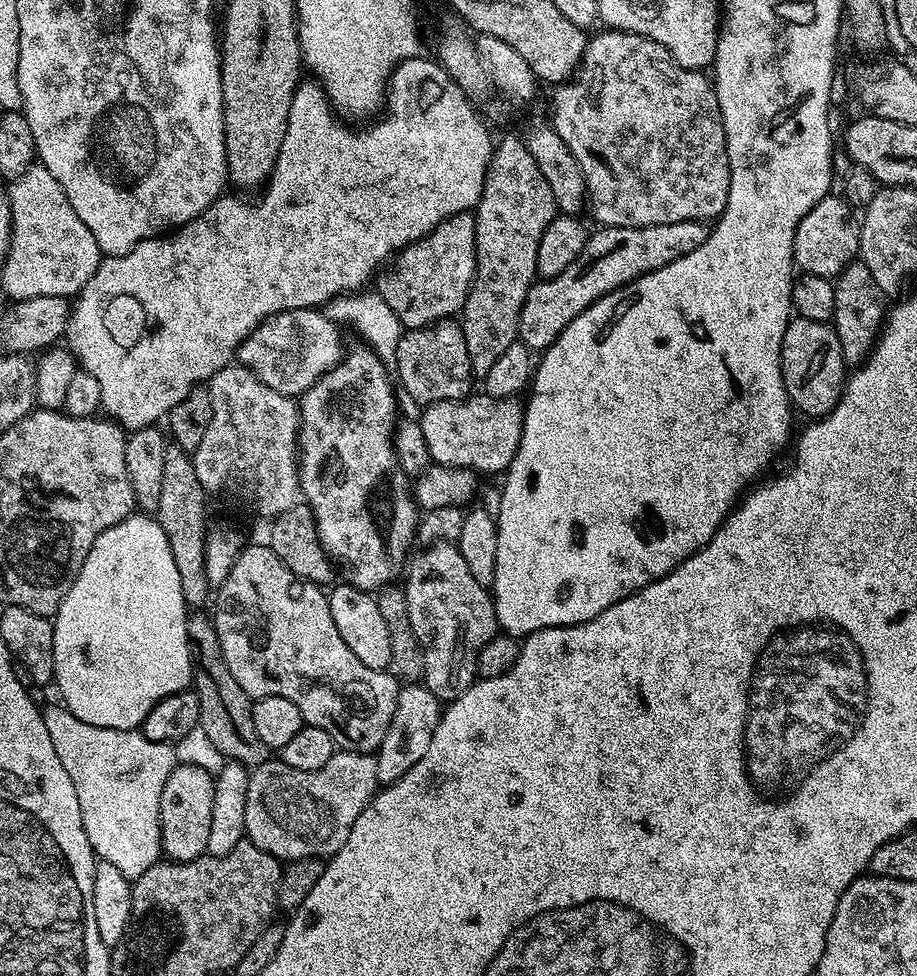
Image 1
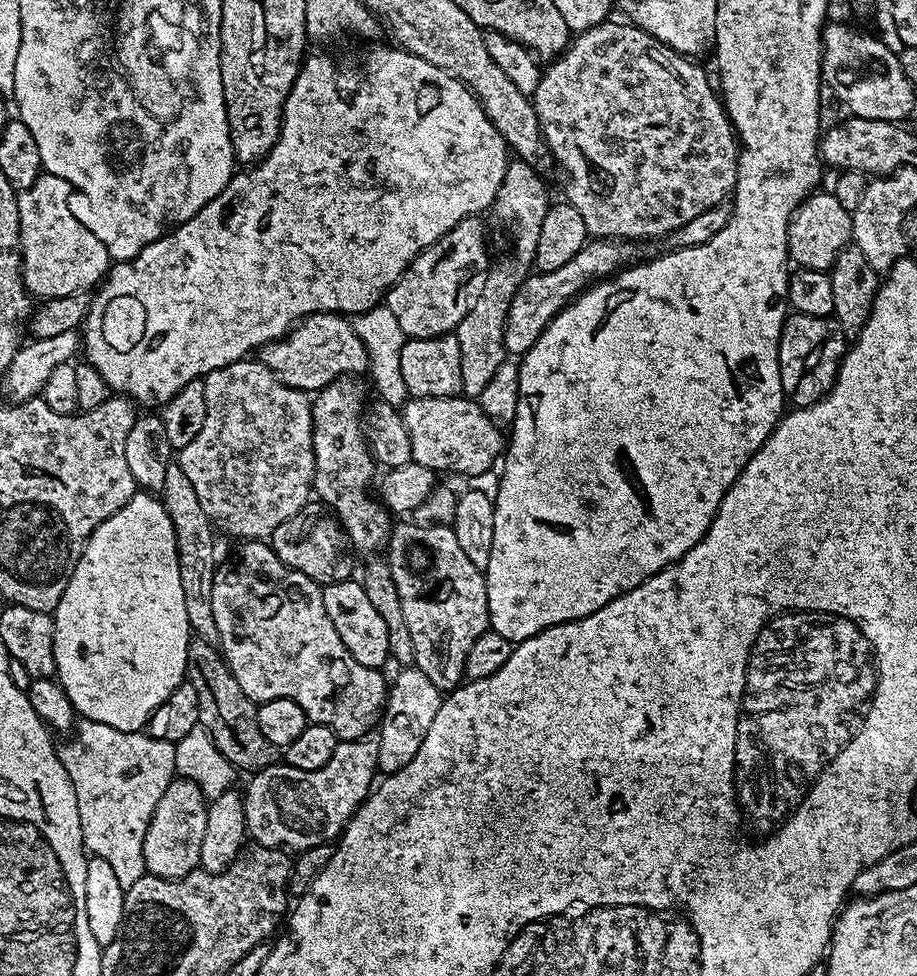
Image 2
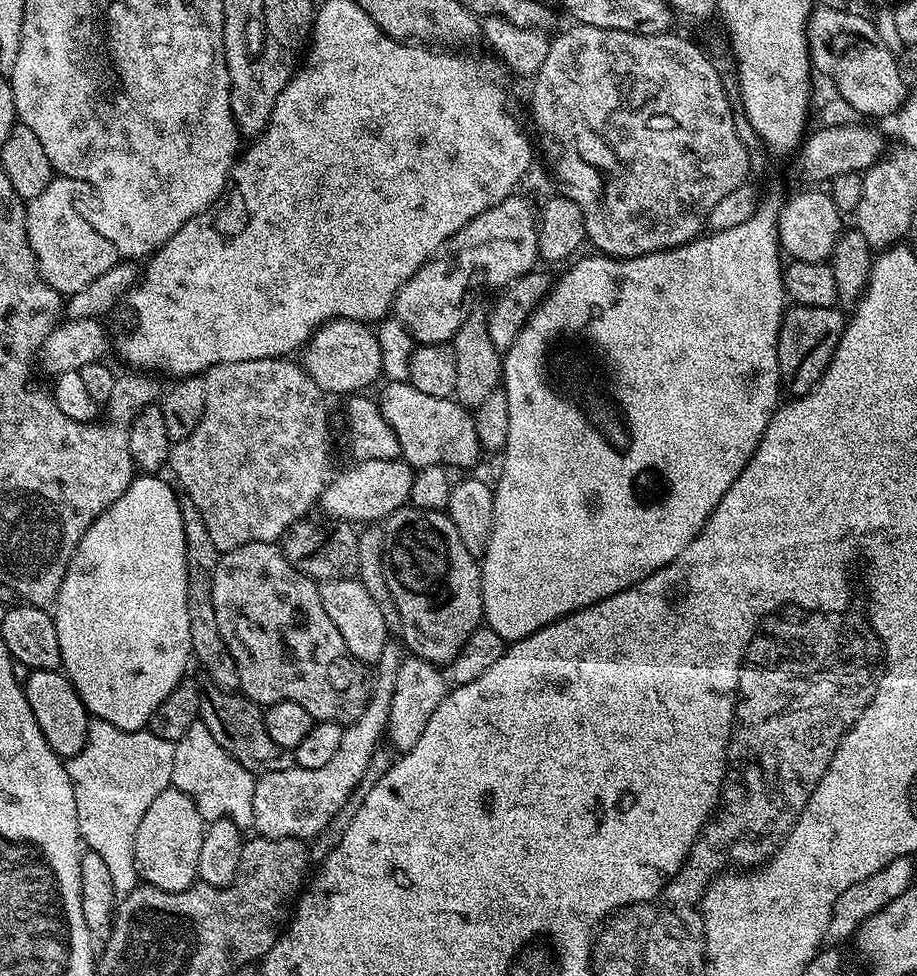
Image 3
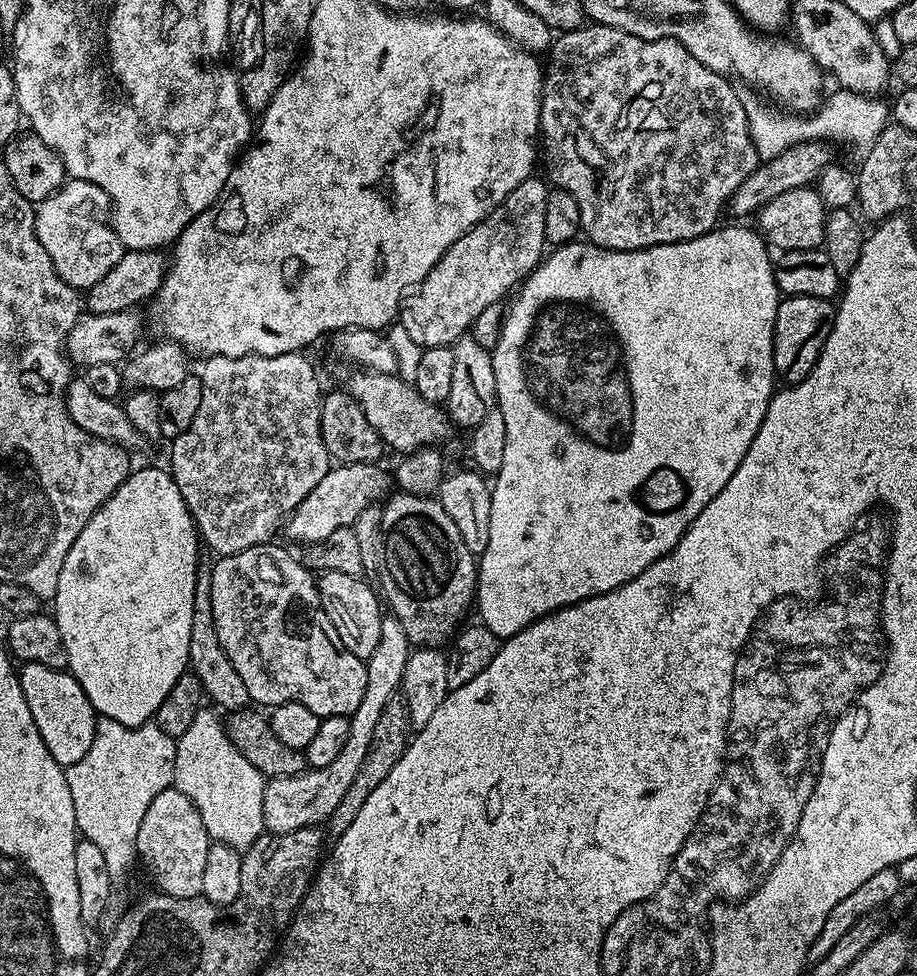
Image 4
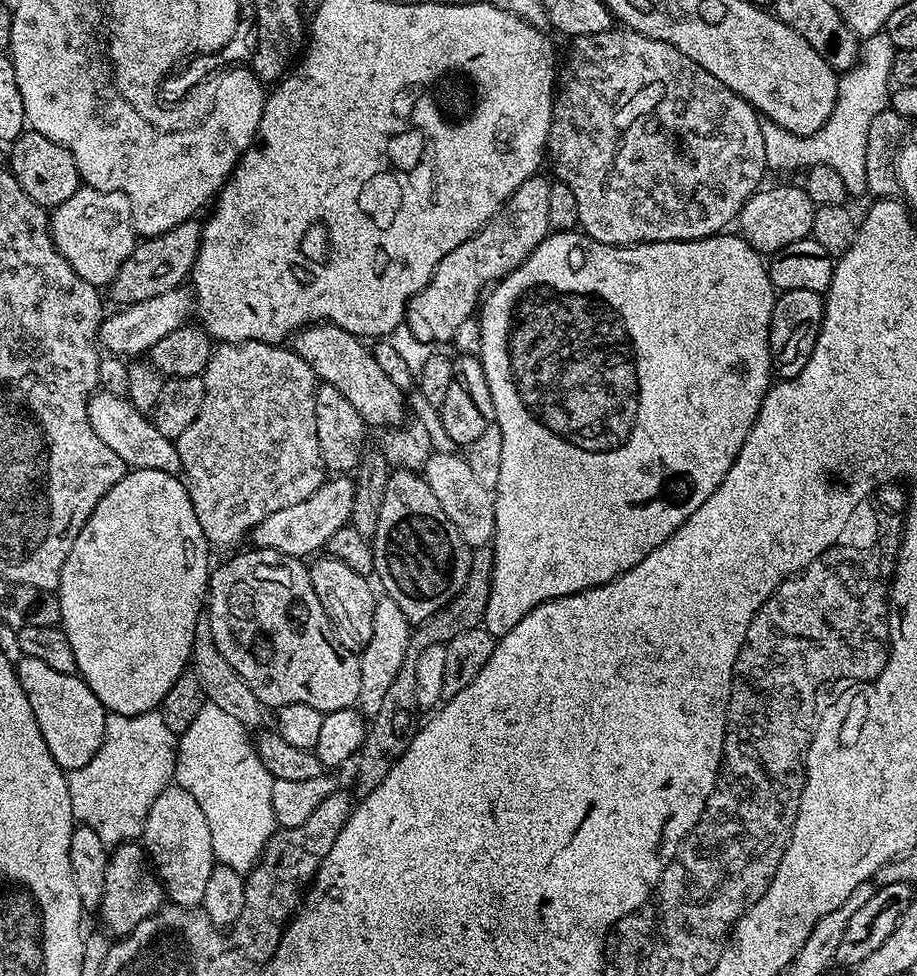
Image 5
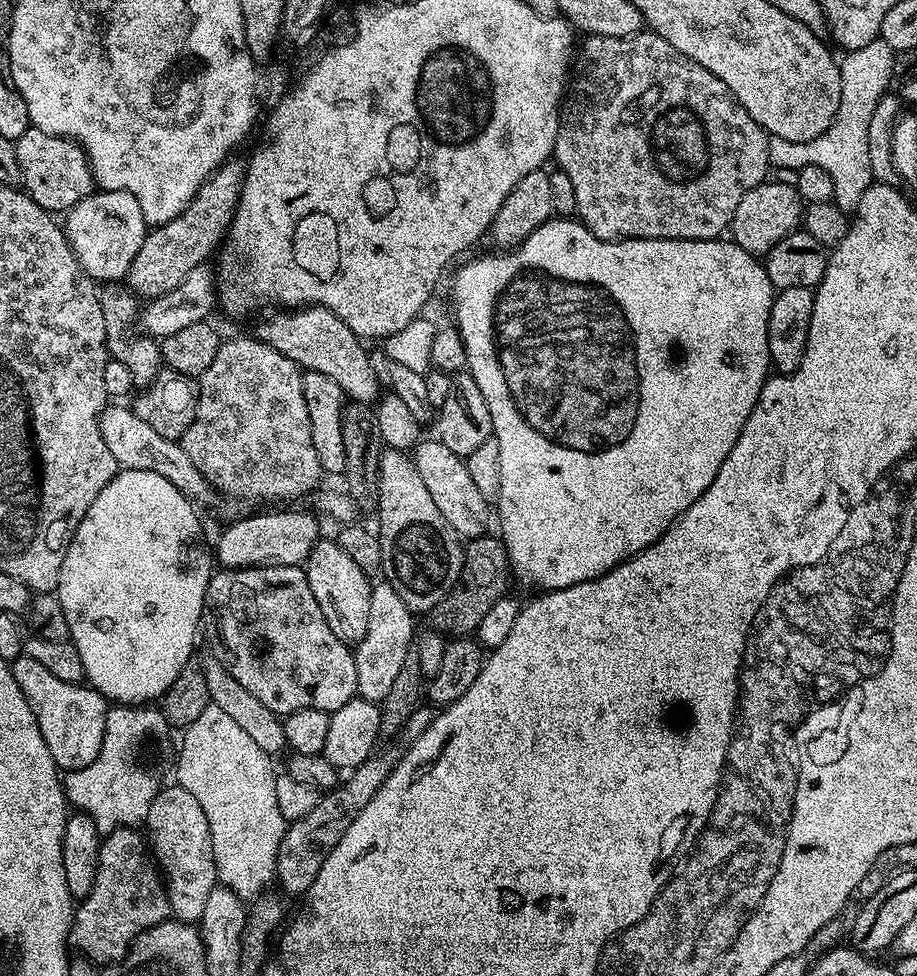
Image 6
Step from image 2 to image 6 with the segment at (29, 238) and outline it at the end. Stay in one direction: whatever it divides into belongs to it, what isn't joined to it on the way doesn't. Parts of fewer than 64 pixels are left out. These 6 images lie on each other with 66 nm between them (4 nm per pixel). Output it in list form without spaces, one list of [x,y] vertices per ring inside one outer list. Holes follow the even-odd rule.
[[[123,190],[93,191],[92,195],[82,198],[82,202],[68,209],[66,219],[68,221],[63,221],[62,224],[64,235],[68,237],[84,273],[97,282],[123,281],[130,270],[130,262],[134,262],[134,254],[142,250],[142,242],[150,231],[150,226],[142,218],[142,206],[138,206],[138,198],[134,198],[134,194]]]

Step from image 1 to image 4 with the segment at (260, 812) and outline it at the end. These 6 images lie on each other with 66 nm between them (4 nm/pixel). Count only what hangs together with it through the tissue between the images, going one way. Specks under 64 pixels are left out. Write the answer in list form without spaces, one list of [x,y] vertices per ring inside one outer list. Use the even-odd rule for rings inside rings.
[[[391,614],[385,615],[378,646],[366,662],[366,691],[358,702],[358,710],[352,712],[348,722],[350,734],[346,738],[346,746],[342,746],[338,758],[334,758],[330,766],[308,768],[290,778],[271,778],[265,783],[262,814],[264,827],[269,833],[279,834],[320,826],[330,814],[334,814],[334,806],[338,806],[338,802],[342,802],[342,794],[350,790],[350,782],[354,782],[358,769],[362,767],[362,758],[366,758],[366,750],[370,750],[370,737],[374,735],[374,725],[378,723],[382,710],[386,710],[386,702],[401,691],[402,674],[406,670],[409,651],[410,645],[406,630],[402,630],[402,622],[398,622]]]

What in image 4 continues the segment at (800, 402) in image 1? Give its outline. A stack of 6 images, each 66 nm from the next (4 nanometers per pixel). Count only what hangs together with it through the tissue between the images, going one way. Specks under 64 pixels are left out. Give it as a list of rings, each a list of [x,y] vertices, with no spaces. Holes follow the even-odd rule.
[[[784,296],[778,306],[778,314],[774,318],[774,366],[777,377],[785,385],[791,386],[802,382],[812,373],[818,362],[818,354],[822,354],[822,346],[832,333],[836,304],[826,298],[810,298],[809,296]]]

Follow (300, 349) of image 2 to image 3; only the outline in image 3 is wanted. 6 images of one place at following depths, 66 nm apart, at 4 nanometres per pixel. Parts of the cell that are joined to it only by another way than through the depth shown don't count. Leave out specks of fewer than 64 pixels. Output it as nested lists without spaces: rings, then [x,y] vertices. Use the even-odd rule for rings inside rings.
[[[328,320],[313,332],[303,349],[303,356],[304,371],[310,374],[313,382],[325,394],[356,394],[368,390],[382,376],[382,348],[375,331],[363,320]]]

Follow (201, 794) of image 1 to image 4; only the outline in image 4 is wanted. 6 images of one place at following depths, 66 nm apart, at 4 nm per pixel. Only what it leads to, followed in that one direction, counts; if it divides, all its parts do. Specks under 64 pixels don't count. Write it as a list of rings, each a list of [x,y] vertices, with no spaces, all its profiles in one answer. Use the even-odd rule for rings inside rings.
[[[175,786],[162,790],[154,802],[150,802],[142,826],[138,826],[136,855],[152,875],[159,891],[174,898],[194,898],[202,893],[202,870],[206,867],[206,850],[209,846],[208,831],[202,822],[202,814]]]

